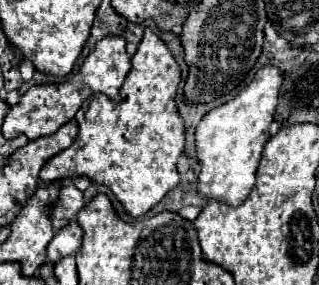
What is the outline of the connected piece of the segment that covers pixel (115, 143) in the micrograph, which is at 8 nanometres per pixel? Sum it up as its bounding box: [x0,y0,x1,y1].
[41,28,185,216]

